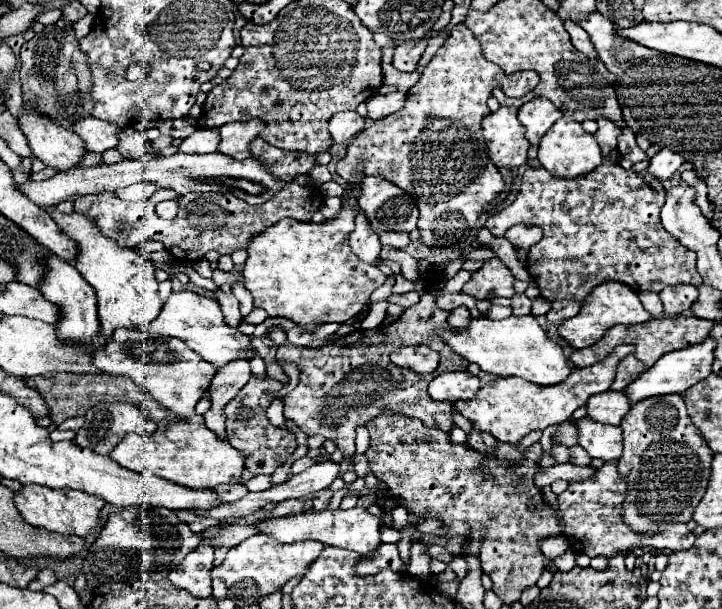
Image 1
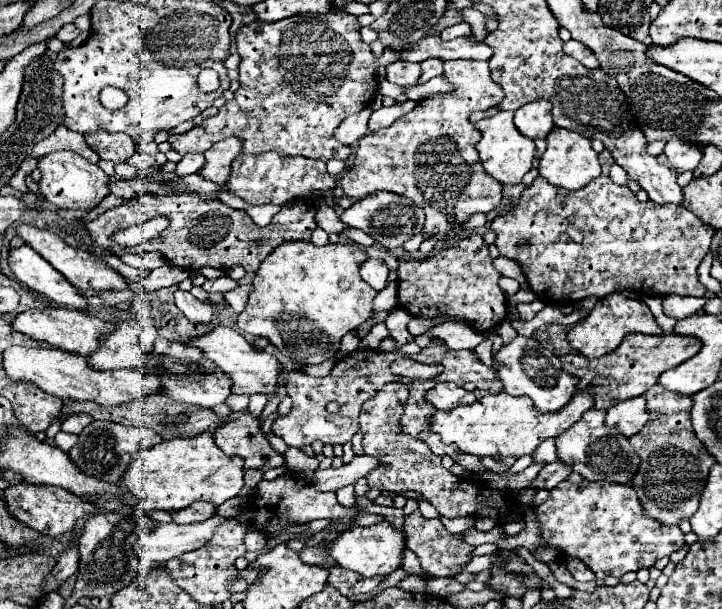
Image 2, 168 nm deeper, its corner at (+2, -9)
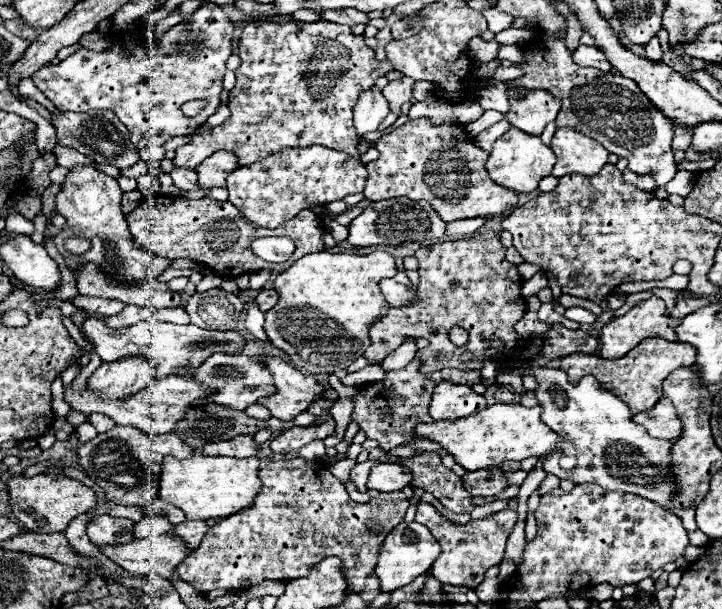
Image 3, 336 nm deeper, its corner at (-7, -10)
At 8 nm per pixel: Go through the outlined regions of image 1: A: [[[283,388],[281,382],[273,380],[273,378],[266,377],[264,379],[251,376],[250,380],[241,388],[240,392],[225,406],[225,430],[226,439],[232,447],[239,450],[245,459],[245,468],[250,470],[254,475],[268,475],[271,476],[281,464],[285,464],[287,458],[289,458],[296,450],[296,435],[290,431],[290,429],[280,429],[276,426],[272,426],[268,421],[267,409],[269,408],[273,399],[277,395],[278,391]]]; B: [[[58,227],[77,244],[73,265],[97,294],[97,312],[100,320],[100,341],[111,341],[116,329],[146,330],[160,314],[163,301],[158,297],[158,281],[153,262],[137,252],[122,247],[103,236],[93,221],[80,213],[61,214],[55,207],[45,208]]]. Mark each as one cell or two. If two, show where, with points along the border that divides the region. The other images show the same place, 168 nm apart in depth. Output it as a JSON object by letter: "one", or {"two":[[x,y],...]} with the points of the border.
{"A":"one","B":"one"}

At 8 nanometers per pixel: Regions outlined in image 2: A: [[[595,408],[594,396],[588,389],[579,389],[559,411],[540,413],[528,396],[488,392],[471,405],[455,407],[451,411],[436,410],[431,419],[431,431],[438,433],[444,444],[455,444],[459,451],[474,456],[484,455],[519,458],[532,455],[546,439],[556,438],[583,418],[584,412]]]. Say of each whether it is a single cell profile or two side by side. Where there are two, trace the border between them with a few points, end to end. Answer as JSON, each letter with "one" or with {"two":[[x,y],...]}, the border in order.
{"A":"one"}

